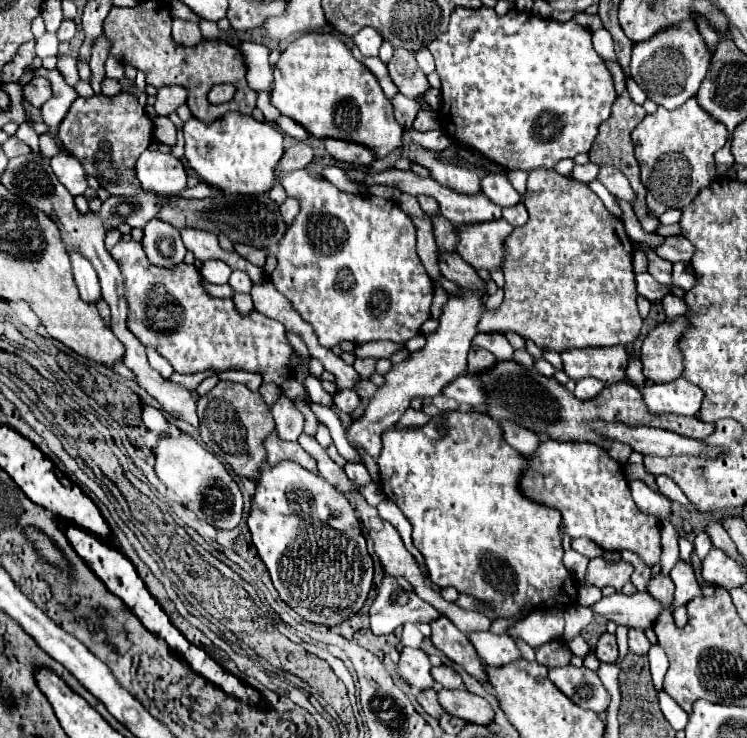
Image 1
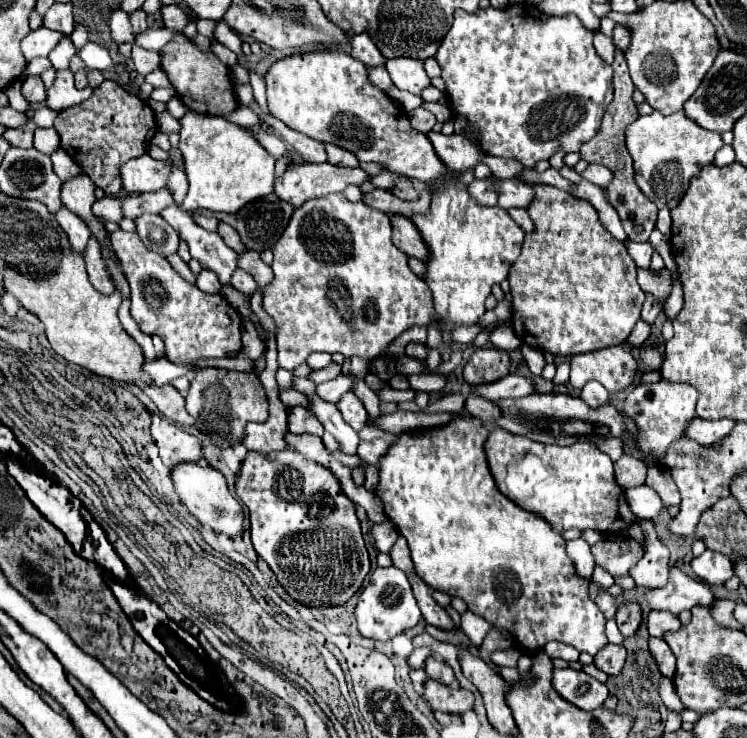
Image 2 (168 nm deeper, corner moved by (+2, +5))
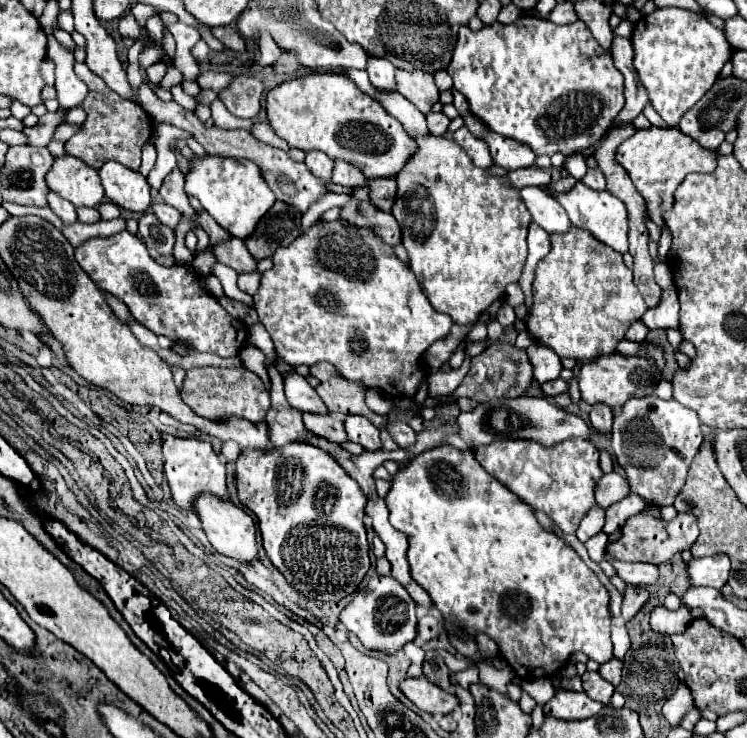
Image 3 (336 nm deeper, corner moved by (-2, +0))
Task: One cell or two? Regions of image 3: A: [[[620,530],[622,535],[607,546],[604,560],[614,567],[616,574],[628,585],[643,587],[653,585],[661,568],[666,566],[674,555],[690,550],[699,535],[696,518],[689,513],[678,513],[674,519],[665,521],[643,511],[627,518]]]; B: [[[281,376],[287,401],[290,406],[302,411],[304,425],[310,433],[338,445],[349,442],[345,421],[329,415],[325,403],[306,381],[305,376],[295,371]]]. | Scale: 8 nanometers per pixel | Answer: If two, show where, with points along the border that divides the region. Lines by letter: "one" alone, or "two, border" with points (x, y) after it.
A: two, border (606, 551), (618, 560), (654, 563), (660, 568)
B: two, border (303, 413), (311, 412), (320, 416), (328, 415)

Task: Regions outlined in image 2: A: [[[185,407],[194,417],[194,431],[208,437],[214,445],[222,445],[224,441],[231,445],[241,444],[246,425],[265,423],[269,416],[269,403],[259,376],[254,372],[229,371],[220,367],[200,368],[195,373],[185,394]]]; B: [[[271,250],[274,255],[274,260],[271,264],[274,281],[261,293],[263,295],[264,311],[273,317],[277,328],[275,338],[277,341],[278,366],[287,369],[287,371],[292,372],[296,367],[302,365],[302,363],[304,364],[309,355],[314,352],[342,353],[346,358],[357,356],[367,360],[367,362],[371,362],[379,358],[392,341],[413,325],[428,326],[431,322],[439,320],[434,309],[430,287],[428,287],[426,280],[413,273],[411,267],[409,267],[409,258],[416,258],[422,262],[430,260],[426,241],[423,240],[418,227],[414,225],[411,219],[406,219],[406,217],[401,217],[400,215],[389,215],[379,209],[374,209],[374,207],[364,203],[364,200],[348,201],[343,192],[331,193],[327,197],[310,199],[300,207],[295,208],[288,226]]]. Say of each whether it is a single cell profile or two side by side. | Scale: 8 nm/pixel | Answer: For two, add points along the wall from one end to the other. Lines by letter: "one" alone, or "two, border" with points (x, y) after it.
A: one
B: two, border (391, 215), (390, 220), (393, 224), (391, 240), (409, 257)

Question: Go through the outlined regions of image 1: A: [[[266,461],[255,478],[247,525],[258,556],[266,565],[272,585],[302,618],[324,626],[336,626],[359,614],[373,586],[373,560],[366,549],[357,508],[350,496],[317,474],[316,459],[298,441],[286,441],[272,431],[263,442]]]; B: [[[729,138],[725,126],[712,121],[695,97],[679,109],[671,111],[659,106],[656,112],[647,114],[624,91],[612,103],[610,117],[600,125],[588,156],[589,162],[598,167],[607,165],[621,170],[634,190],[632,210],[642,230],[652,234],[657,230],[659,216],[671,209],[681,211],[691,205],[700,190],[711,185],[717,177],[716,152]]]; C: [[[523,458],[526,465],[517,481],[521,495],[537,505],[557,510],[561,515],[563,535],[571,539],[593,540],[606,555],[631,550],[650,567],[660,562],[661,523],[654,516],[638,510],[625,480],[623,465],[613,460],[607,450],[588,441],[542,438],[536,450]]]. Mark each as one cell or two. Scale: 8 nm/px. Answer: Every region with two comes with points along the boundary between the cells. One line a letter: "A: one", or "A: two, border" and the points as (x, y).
A: two, border (266, 464), (273, 465), (278, 461), (289, 460), (316, 473)
B: two, border (647, 114), (631, 131), (632, 155), (639, 165), (647, 208), (658, 217)
C: one

